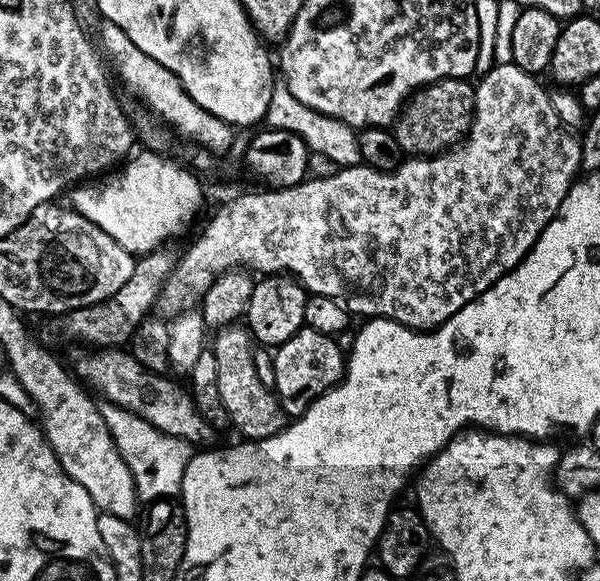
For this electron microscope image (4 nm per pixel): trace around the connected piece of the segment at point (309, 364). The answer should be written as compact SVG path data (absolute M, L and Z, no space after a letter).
M304 326L297 335L289 338L289 342L274 349L276 384L273 391L288 417L299 417L312 400L317 399L321 393L328 392L343 379L345 352L344 349L339 349L335 340L338 339L334 335Z

